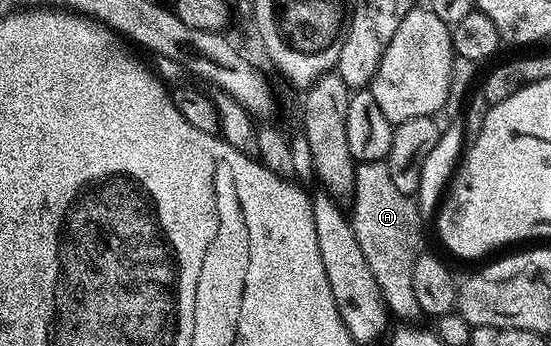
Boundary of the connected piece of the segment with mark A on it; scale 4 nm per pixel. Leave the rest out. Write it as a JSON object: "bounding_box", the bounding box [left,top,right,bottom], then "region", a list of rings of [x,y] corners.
{"bounding_box":[350,160,424,320],"region":[[[367,160],[361,161],[356,168],[355,174],[355,186],[352,191],[352,198],[354,198],[354,210],[352,209],[350,219],[354,226],[355,237],[358,238],[358,244],[362,246],[362,252],[366,256],[366,260],[370,265],[370,270],[374,273],[374,278],[378,281],[378,286],[382,290],[385,304],[388,305],[389,311],[396,317],[400,316],[399,319],[408,320],[412,318],[412,314],[416,314],[419,311],[417,306],[417,296],[414,294],[413,288],[413,276],[414,267],[417,265],[417,258],[422,255],[424,248],[422,248],[422,225],[424,220],[421,218],[417,206],[417,201],[406,194],[402,193],[402,190],[398,189],[398,186],[394,183],[394,178],[390,175],[389,166],[387,161],[384,160]]]}

